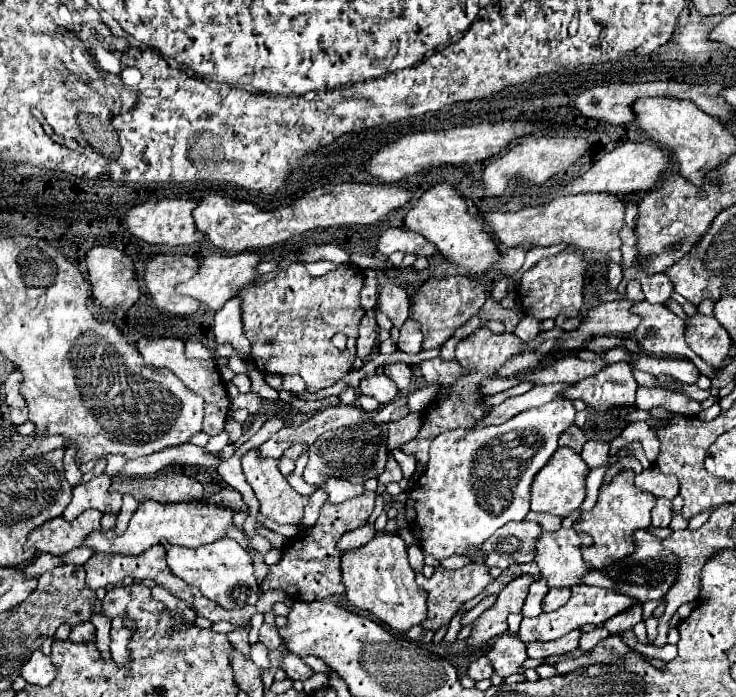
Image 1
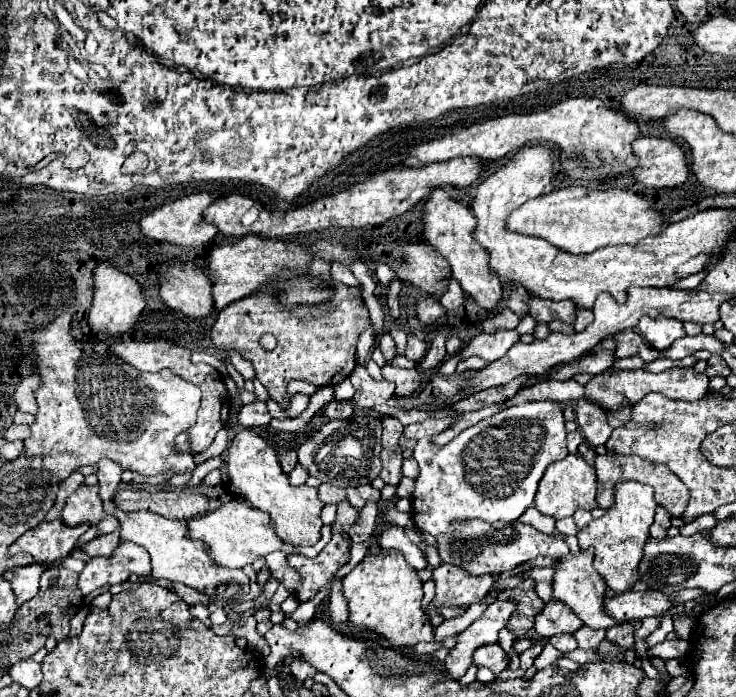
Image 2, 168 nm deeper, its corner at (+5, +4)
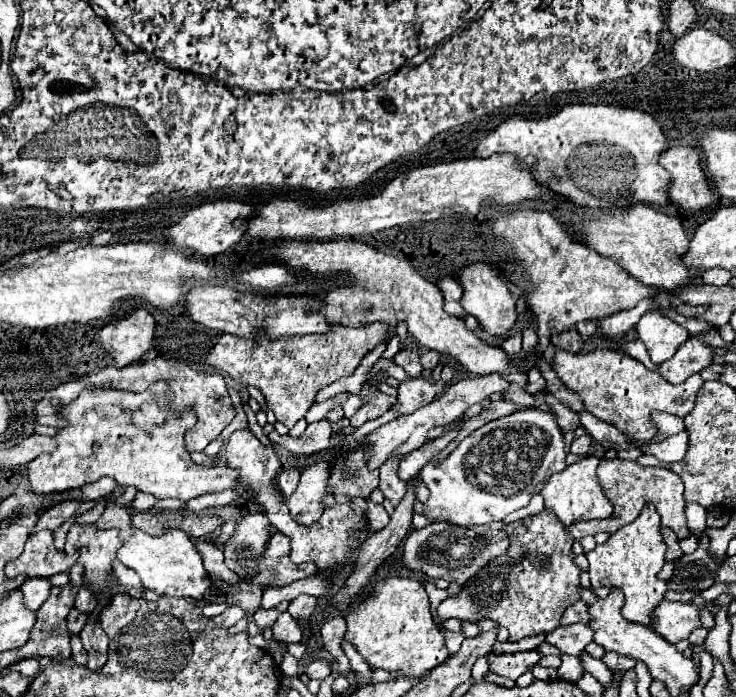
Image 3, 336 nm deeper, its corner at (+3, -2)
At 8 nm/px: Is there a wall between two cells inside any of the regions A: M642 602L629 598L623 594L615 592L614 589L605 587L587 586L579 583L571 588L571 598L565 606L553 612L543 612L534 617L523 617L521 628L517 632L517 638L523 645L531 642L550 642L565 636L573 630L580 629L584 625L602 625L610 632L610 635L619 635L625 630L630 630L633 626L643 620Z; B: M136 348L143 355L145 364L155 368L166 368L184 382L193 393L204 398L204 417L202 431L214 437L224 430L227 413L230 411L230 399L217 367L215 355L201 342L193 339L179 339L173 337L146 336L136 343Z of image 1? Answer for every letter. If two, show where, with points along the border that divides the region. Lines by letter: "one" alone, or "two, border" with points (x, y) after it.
A: two, border (636, 603), (626, 610), (611, 616), (602, 625)
B: two, border (184, 339), (183, 351), (186, 357), (196, 359), (214, 358)

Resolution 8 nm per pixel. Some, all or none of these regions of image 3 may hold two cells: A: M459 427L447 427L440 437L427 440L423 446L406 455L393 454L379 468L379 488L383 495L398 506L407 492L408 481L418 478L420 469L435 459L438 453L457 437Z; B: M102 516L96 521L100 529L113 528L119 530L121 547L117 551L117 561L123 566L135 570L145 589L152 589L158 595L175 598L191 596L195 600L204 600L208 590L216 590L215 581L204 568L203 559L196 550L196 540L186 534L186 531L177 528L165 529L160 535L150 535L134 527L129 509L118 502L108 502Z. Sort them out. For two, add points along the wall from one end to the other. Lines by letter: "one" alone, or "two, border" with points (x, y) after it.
A: two, border (403, 455), (398, 463), (397, 472), (399, 477), (407, 482)
B: one

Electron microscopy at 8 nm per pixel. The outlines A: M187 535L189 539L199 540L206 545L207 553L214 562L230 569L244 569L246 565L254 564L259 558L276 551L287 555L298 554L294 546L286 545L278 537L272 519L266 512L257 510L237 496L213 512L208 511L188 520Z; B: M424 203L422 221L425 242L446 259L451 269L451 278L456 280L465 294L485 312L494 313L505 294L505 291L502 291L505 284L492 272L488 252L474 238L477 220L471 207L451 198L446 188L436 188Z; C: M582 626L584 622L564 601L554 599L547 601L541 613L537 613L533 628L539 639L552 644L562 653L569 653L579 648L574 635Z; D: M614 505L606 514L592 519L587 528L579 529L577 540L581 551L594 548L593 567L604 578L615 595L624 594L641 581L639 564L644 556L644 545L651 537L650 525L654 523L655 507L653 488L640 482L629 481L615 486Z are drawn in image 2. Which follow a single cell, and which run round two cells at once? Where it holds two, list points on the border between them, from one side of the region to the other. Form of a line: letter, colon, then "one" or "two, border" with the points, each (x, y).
A: one
B: one
C: two, border (573, 635), (558, 634), (544, 640)
D: one

